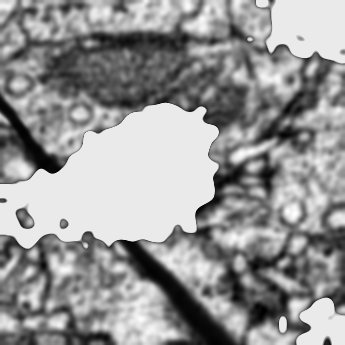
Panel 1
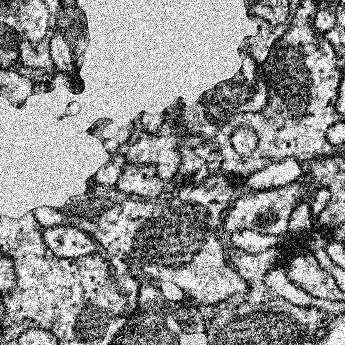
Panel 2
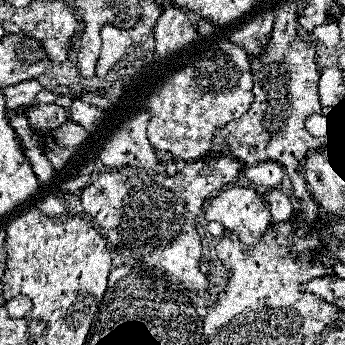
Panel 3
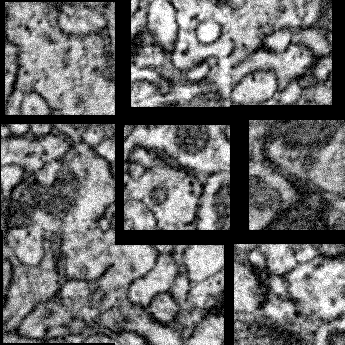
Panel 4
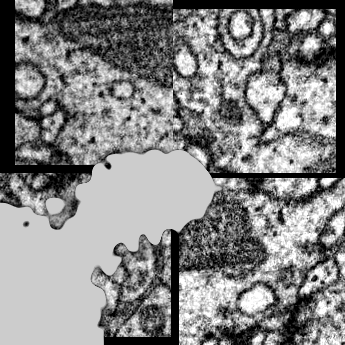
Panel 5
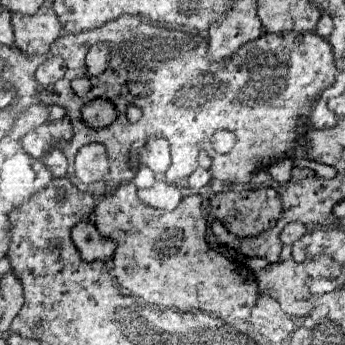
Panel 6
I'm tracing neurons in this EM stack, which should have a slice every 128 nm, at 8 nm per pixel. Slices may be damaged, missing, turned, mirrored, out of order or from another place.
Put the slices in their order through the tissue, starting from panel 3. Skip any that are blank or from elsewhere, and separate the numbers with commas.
3, 2, 4, 6, 1, 5

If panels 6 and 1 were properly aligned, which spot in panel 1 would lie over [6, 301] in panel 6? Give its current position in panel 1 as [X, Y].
[32, 286]

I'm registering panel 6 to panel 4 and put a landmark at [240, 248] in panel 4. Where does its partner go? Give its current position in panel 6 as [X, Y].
[227, 247]

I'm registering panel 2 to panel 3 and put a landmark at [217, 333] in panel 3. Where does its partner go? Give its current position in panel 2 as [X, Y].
[227, 329]

